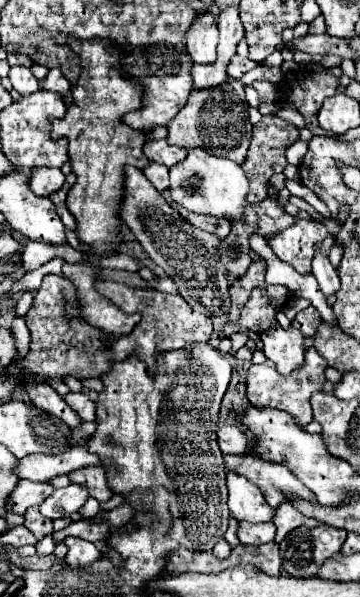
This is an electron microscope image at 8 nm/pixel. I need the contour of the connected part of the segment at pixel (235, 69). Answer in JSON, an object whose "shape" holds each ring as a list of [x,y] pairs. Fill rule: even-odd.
{"shape":[[[234,55],[234,57],[230,59],[226,71],[228,71],[228,75],[230,75],[232,79],[240,79],[246,71],[250,71],[250,69],[254,69],[254,67],[258,67],[256,61],[244,59],[244,57],[240,57],[240,55]]]}

